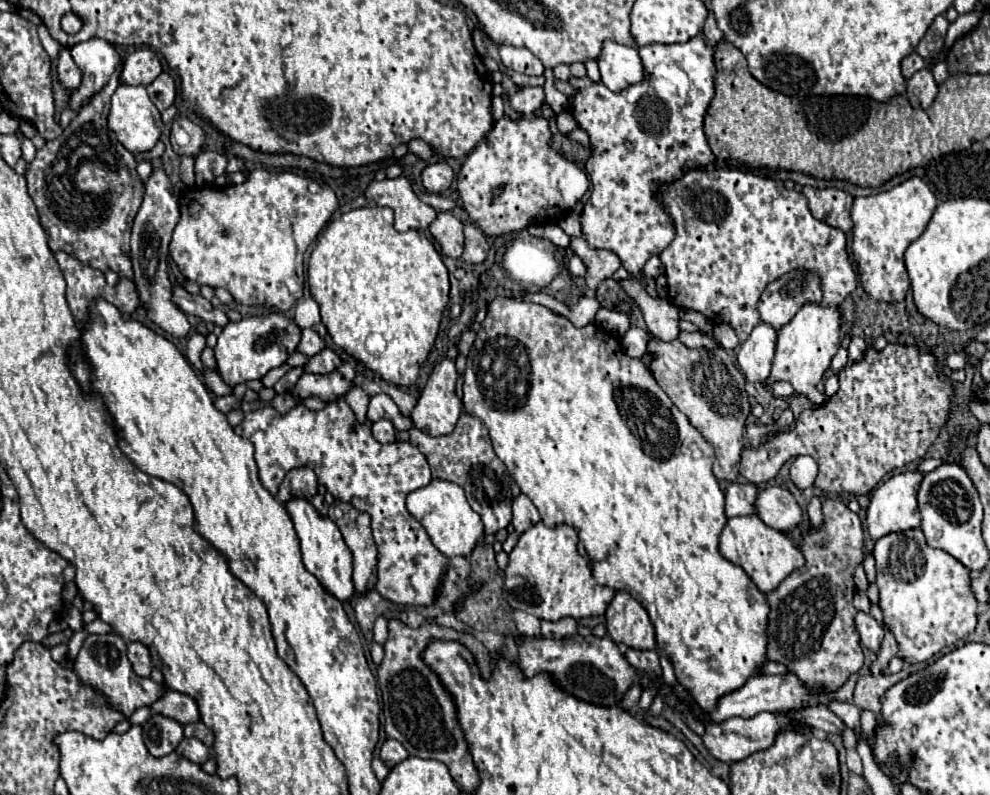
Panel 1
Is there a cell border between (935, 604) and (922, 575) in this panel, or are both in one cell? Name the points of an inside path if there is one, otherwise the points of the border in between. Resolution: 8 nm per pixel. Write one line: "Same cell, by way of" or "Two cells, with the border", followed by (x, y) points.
Same cell, by way of (926, 591)

